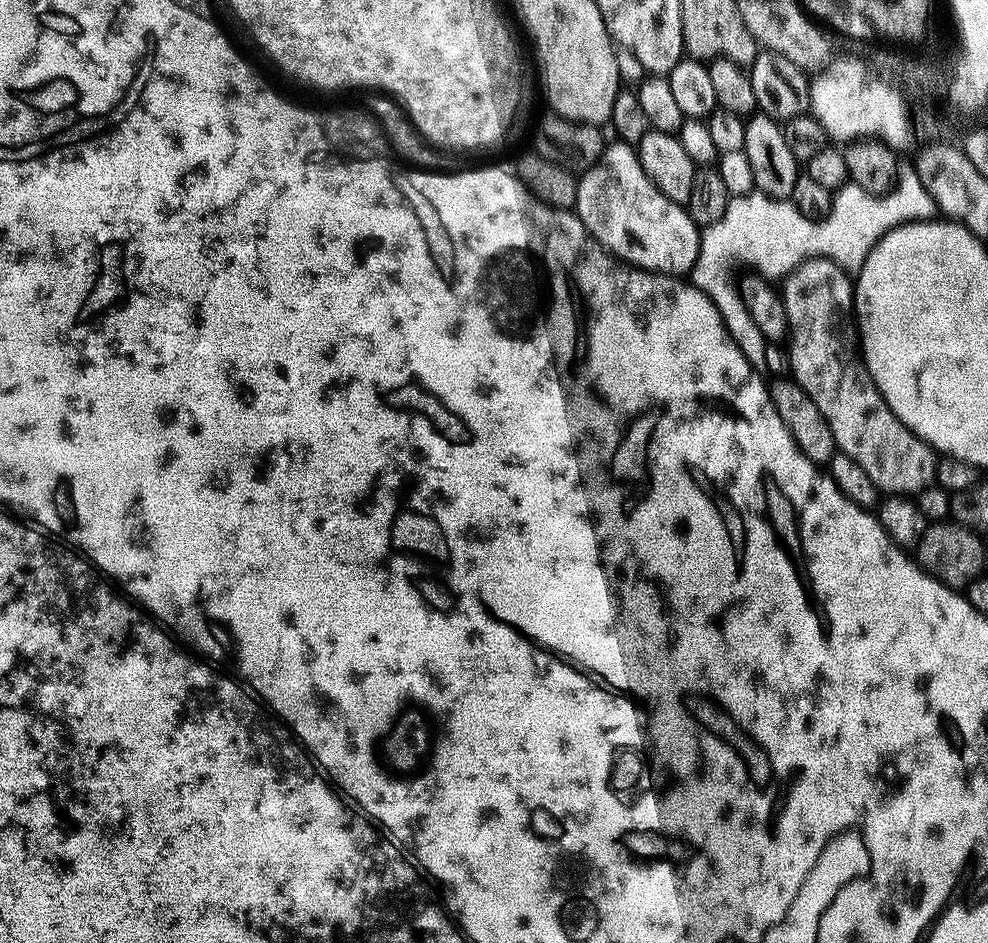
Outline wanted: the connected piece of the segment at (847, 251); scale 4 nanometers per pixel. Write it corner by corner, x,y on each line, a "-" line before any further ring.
901,175
895,188
887,196
866,194
857,184
847,183
832,198
832,209
825,220
808,220
788,200
772,200
755,190
746,196
733,196
726,206
726,214
718,218
700,234
700,249
696,265
690,273
696,285
714,302
725,330
742,350
746,362
757,370
766,369
766,346
762,330
754,326
748,307
744,304
741,289
728,284
728,260
732,264
745,264
769,281
776,282
795,270
805,260
823,258
832,260
849,274
859,273
870,250
881,243
892,229
901,224
927,222
933,219
928,213
932,196
919,176

